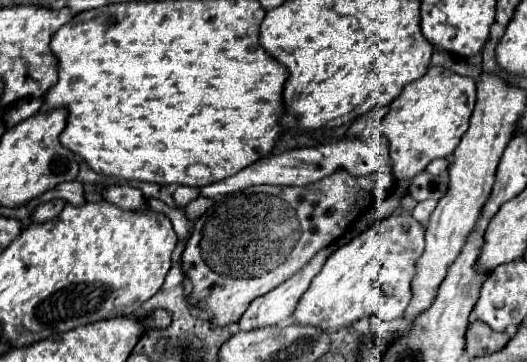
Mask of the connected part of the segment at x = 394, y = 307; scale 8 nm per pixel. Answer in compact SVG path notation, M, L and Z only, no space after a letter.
M396 212L352 242L340 246L314 276L310 288L296 306L294 322L302 326L318 326L322 330L348 328L362 316L378 314L384 320L400 318L410 304L410 282L414 264L424 250L424 228L408 212Z

